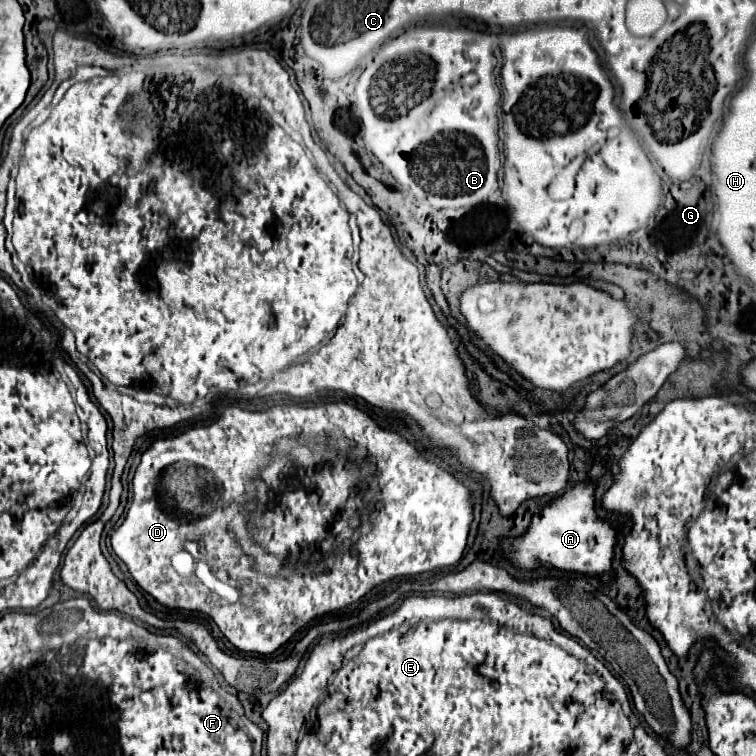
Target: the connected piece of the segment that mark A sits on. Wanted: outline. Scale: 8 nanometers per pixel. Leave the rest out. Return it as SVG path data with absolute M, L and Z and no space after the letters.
M577 484L563 498L555 500L549 508L543 508L531 520L531 526L523 536L501 542L505 556L521 568L555 566L567 572L597 574L603 582L609 582L613 574L611 556L615 546L615 528L595 516L593 490L593 484Z

